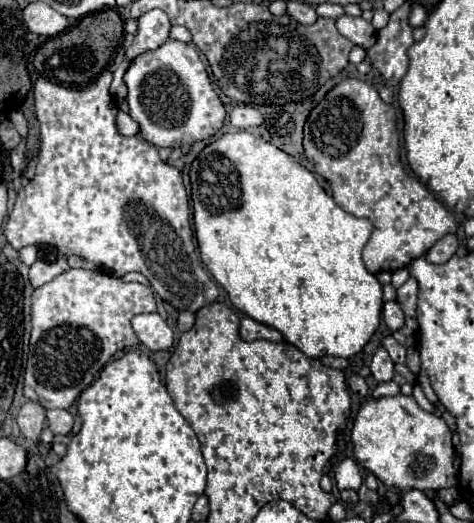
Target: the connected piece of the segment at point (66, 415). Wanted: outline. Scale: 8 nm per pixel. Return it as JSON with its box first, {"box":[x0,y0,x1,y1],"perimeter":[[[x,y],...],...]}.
{"box":[47,409,73,435],"perimeter":[[[51,409],[47,411],[47,421],[53,433],[61,433],[67,435],[73,429],[73,415],[65,409]]]}

